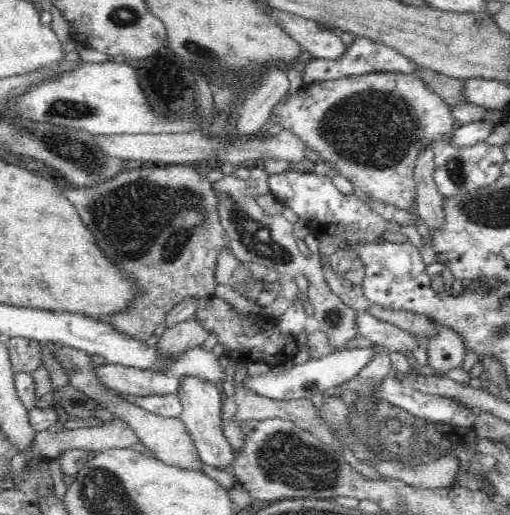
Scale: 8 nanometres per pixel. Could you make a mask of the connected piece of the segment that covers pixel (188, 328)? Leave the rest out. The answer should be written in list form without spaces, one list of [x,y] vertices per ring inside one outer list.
[[[192,316],[188,320],[166,328],[156,347],[164,355],[179,355],[187,348],[202,345],[206,338],[210,336],[210,331],[195,316]]]

